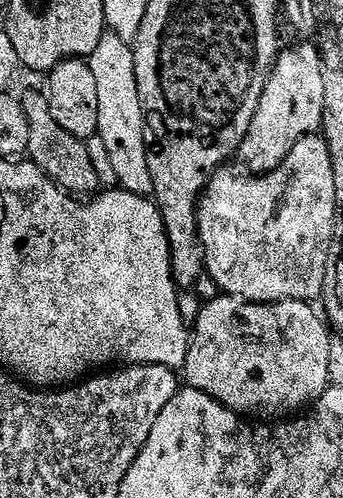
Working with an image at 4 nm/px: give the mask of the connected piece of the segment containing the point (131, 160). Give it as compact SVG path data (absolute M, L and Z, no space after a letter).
M117 36L117 45L129 53L129 81L104 81L97 83L100 113L100 138L109 141L113 158L119 169L118 184L128 193L150 196L155 192L151 162L151 147L147 145L147 119L139 91L139 59L128 40Z

